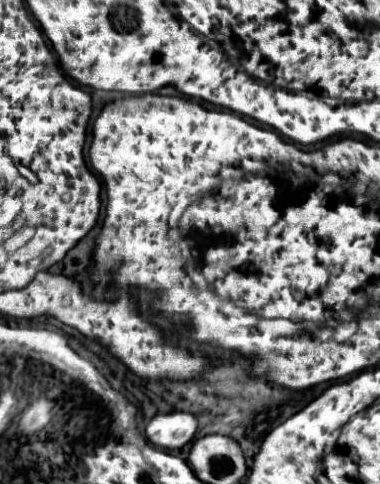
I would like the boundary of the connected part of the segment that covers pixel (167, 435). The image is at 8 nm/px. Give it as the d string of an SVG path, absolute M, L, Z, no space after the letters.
M188 412L158 414L144 424L146 438L168 450L180 450L198 436L198 420Z

